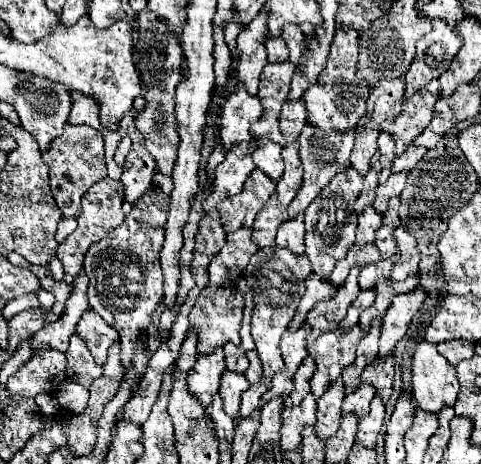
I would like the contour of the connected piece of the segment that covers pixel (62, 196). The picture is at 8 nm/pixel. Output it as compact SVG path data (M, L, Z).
M85 124L75 128L65 126L63 134L57 136L49 144L49 150L43 152L43 162L49 166L51 192L63 216L77 216L81 212L79 200L85 194L85 190L89 190L89 186L93 186L95 182L107 176L103 148L85 148Z

